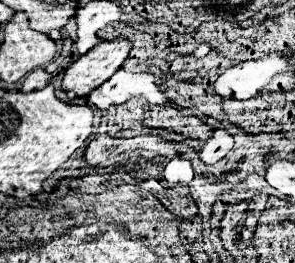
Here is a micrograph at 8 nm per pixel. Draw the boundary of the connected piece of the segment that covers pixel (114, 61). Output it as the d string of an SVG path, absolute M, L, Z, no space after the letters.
M108 40L108 42L100 42L98 46L94 46L88 54L80 56L66 72L62 78L62 90L66 92L74 92L76 96L88 96L94 88L98 88L100 84L104 84L118 68L122 68L124 60L128 58L132 50L132 44L128 40Z

